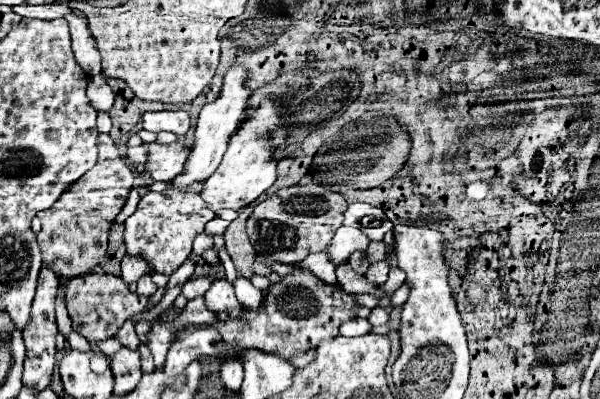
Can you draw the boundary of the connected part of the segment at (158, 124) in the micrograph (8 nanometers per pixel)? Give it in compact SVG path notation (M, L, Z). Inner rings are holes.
M158 111L158 113L148 113L142 119L144 129L160 133L160 131L170 131L174 135L186 135L190 129L190 115L186 111Z

